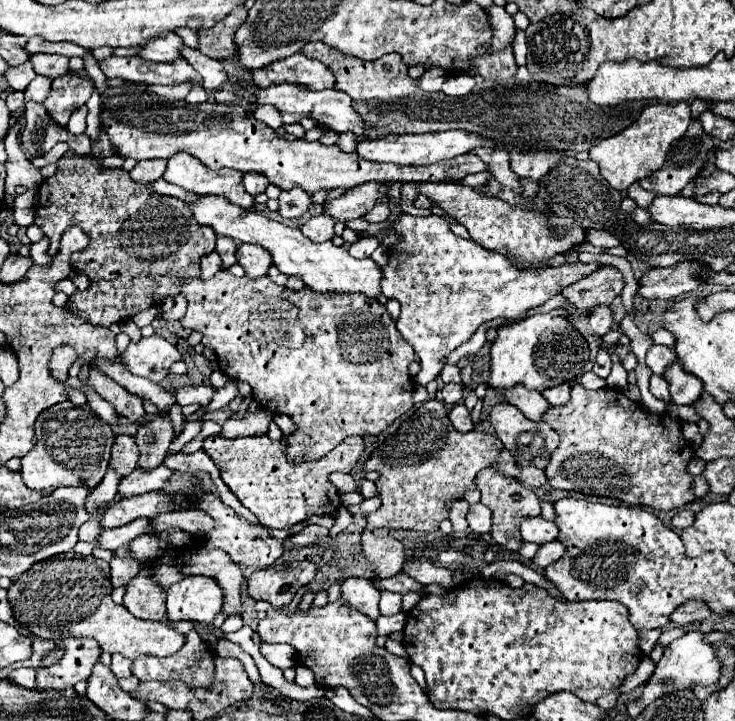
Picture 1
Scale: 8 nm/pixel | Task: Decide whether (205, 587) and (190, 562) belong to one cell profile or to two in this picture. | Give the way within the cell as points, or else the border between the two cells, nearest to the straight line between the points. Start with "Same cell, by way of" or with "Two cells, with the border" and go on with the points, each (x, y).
Two cells, with the border (185, 576), (194, 575), (212, 577), (214, 579), (214, 582), (217, 582), (218, 586), (222, 589), (223, 598), (221, 612)

